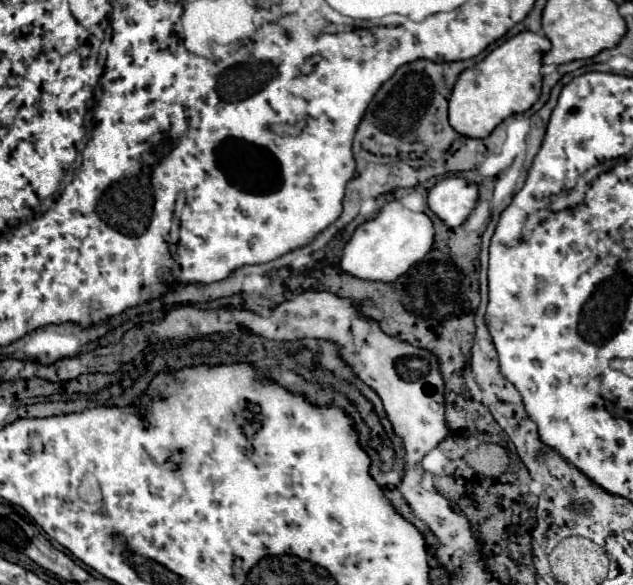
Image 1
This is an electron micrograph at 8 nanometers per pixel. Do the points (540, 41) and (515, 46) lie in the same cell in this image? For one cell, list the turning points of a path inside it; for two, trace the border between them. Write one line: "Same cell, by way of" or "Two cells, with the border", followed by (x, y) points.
Same cell, by way of (527, 41)

